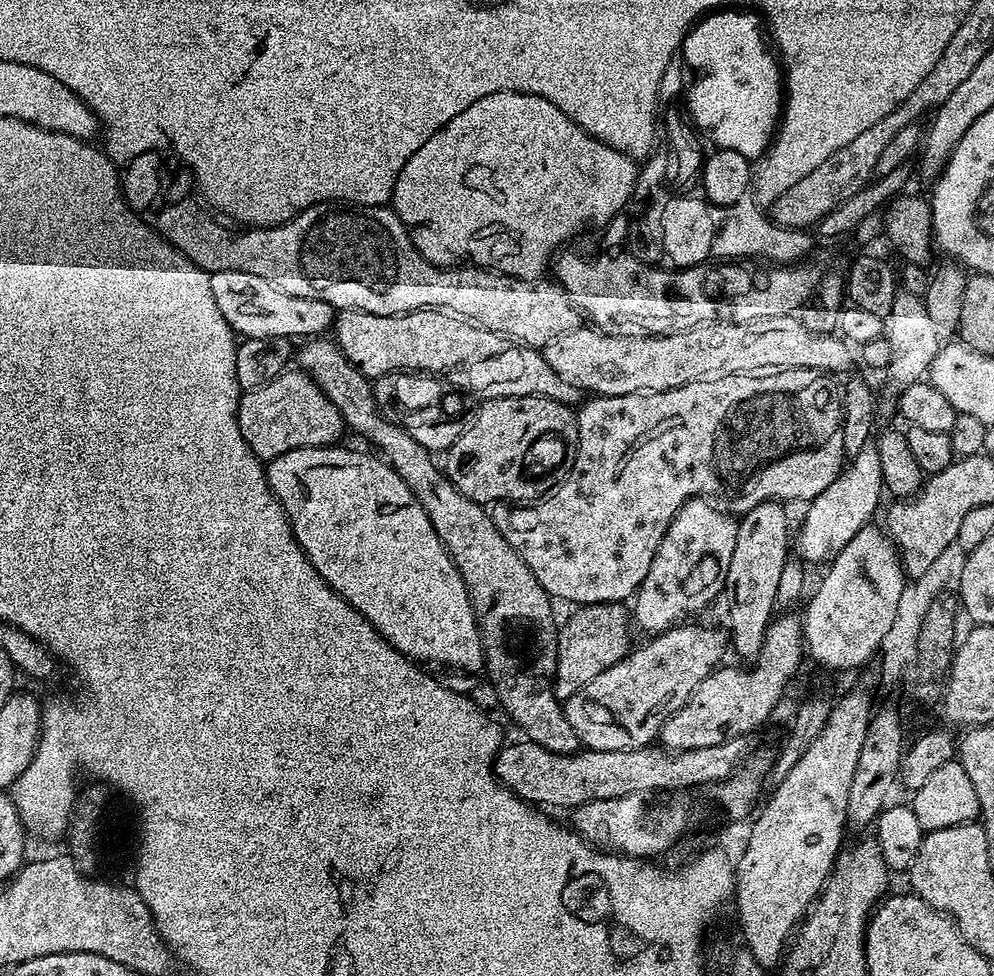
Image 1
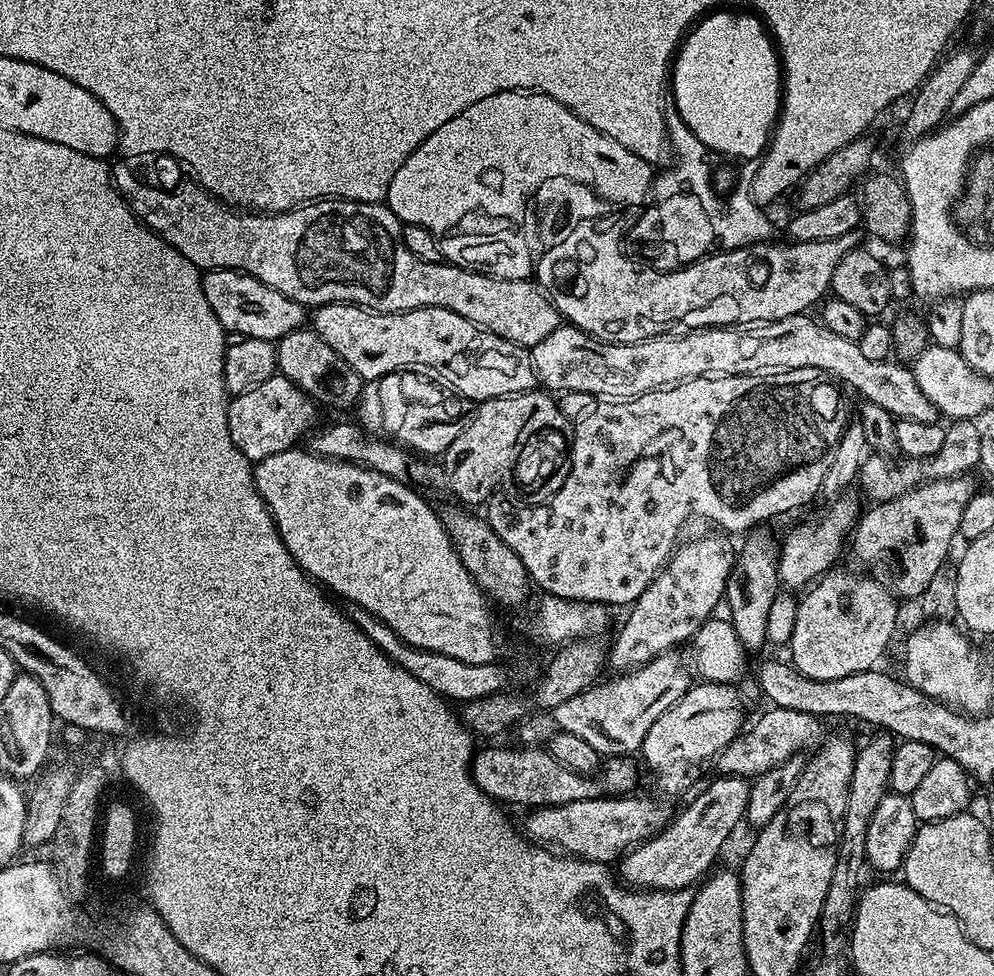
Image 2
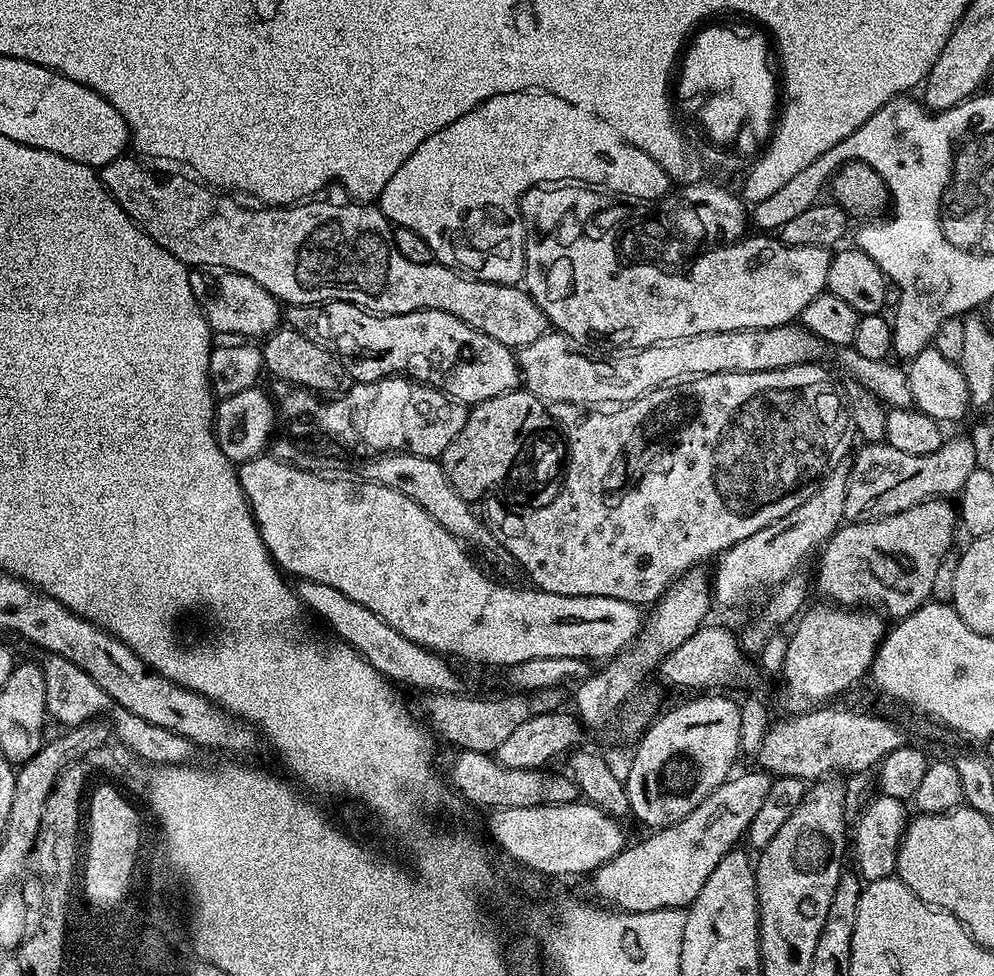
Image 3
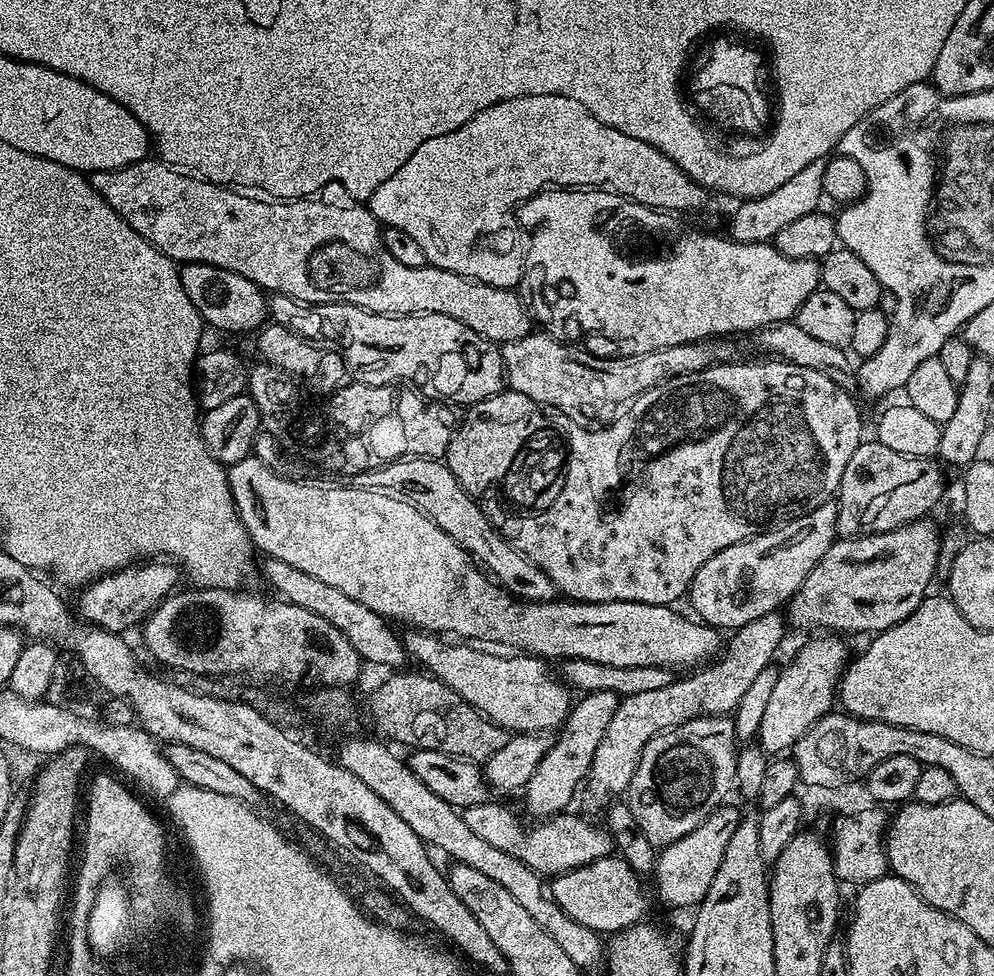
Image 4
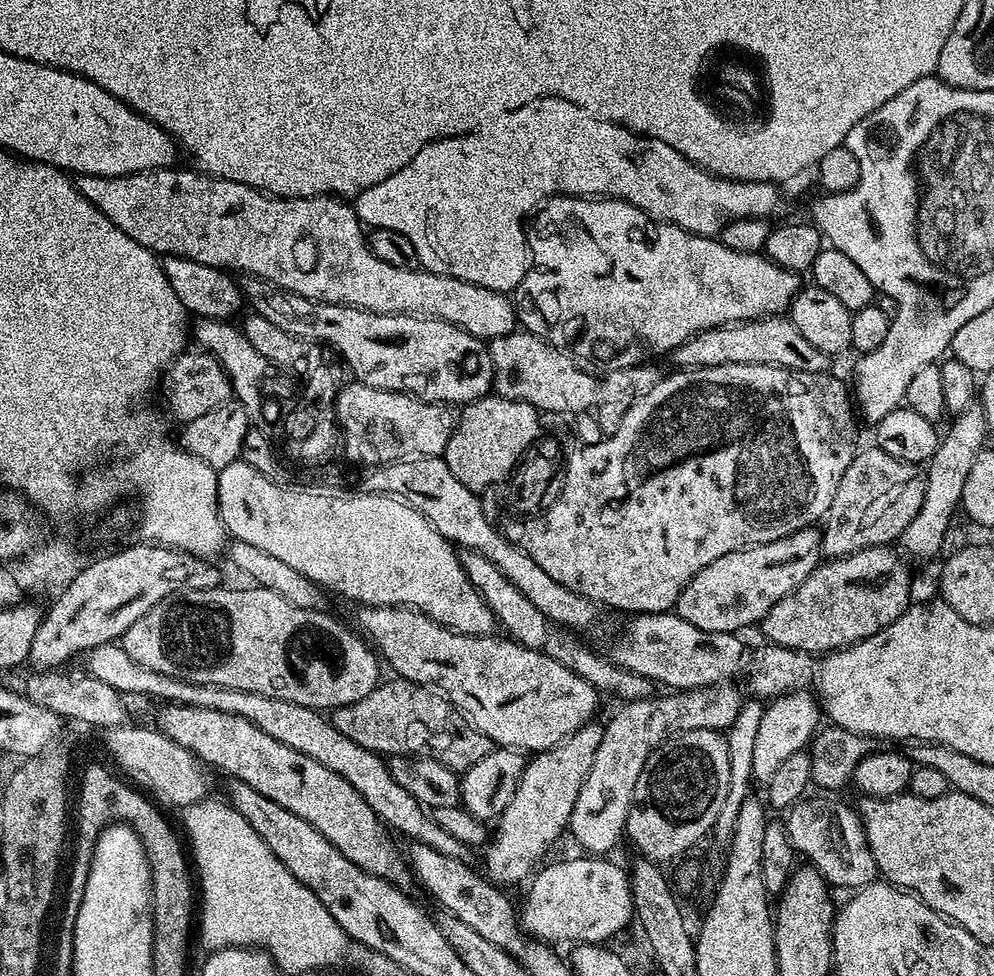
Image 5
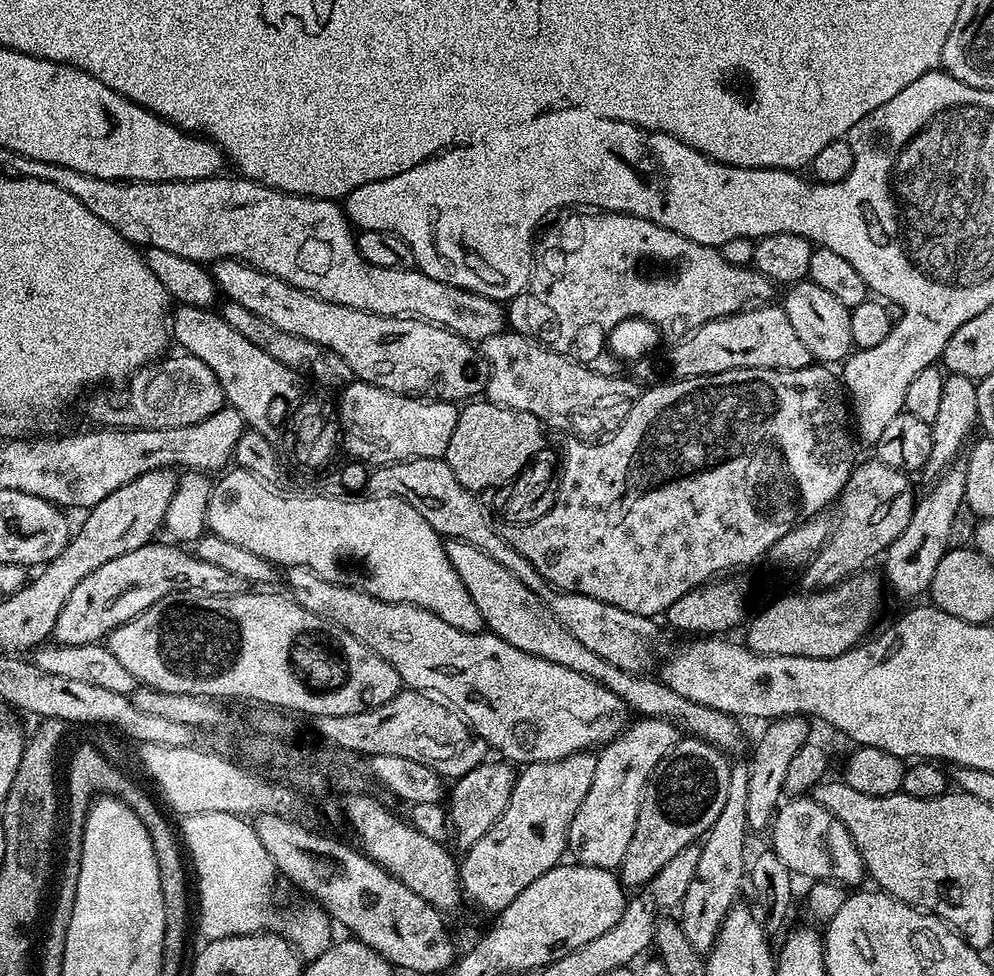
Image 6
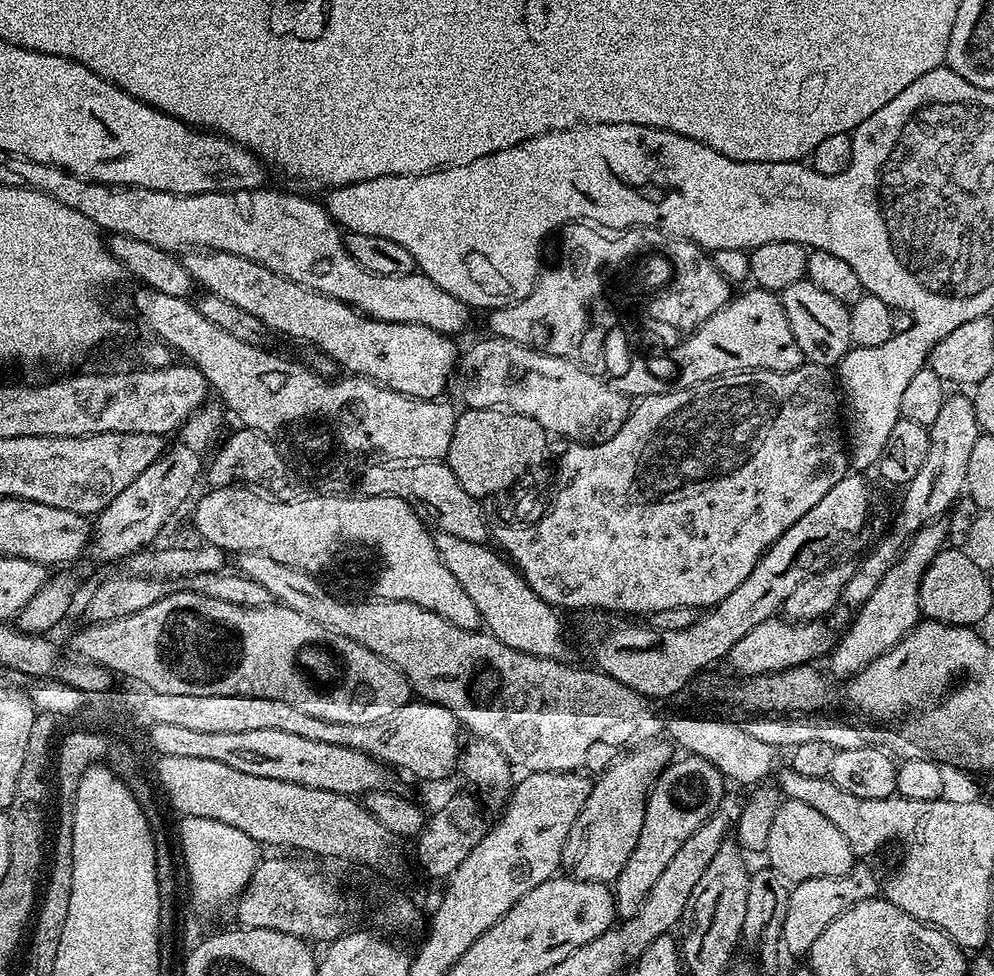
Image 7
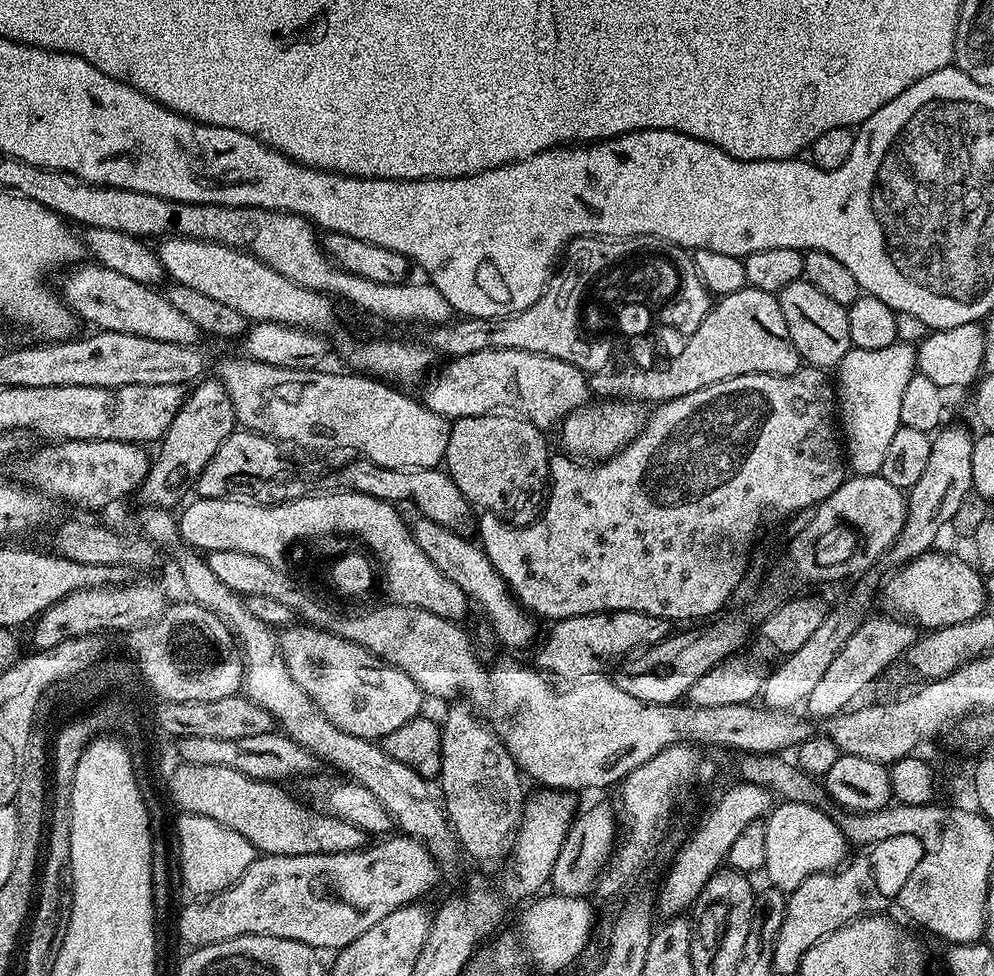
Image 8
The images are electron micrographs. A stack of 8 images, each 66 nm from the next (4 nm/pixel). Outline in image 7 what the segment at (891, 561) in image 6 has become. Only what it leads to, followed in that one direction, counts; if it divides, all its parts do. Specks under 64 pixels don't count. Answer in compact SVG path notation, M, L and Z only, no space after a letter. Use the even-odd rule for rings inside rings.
M935 522L921 528L904 545L903 555L897 563L886 571L873 596L861 605L855 613L856 621L844 632L844 637L835 641L830 653L832 672L847 678L860 671L883 652L890 651L911 628L922 619L920 611L920 583L934 558L946 544L946 528L943 523Z

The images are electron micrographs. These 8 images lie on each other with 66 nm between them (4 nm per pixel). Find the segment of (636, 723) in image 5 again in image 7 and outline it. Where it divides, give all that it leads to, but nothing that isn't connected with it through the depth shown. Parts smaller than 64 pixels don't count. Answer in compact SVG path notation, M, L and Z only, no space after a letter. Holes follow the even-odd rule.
M655 740L631 749L611 762L593 781L590 797L579 811L563 846L561 867L573 879L613 883L637 845L644 825L647 793L655 776L672 762L674 746L668 740Z

